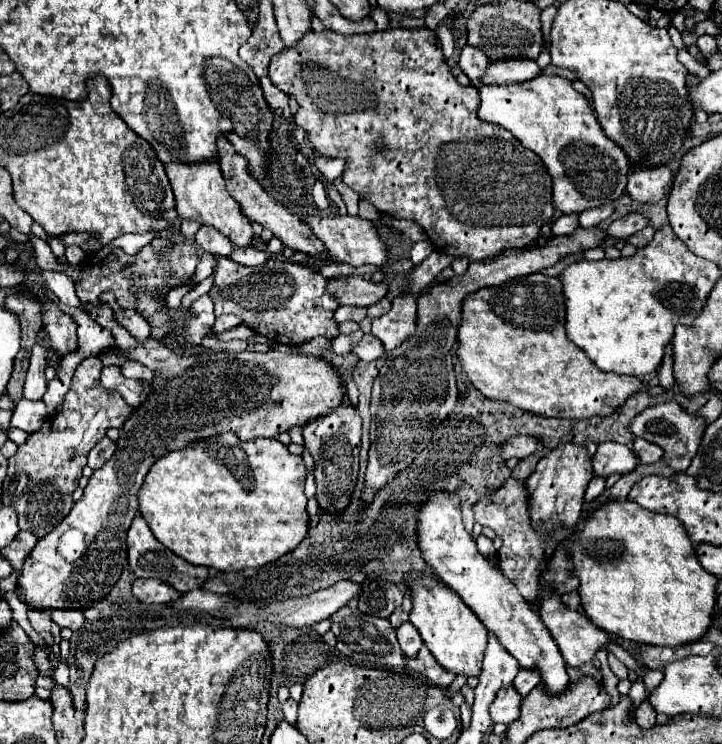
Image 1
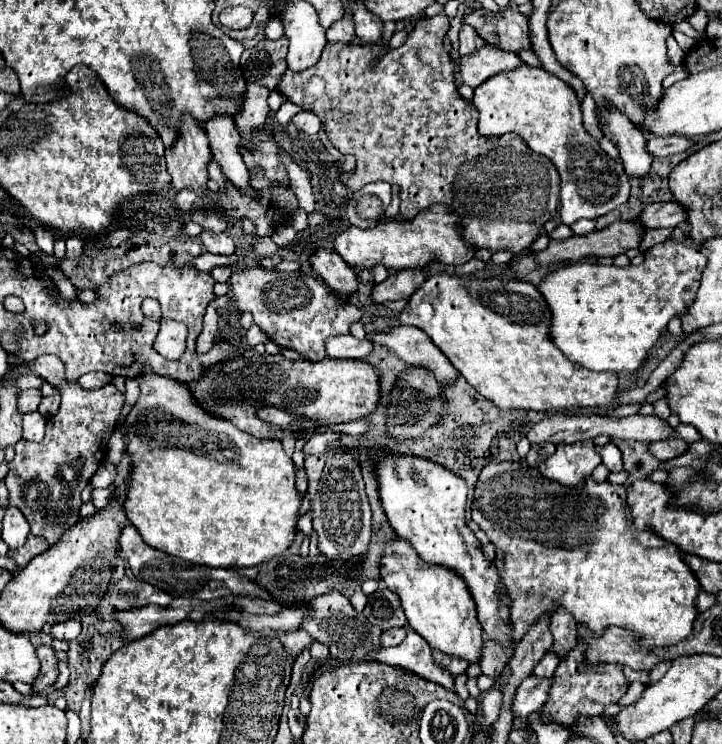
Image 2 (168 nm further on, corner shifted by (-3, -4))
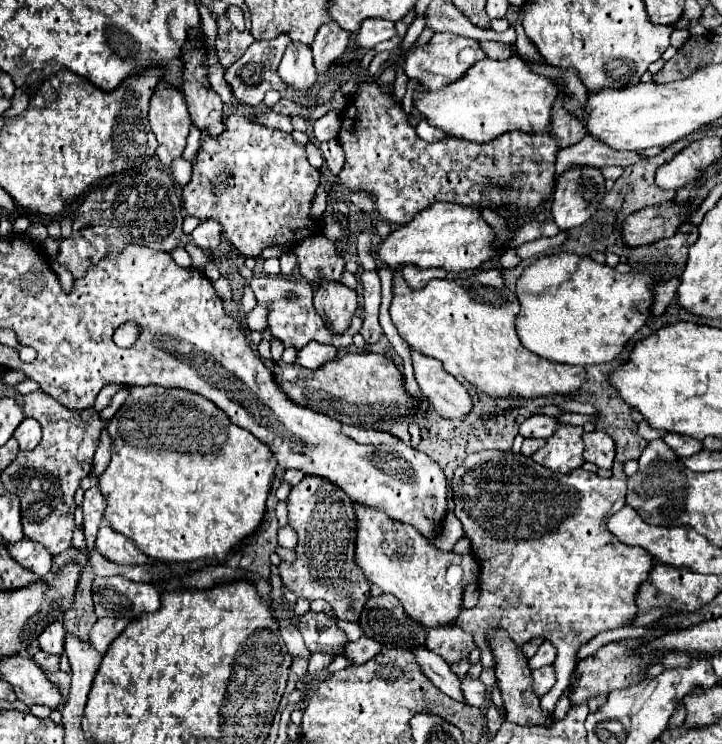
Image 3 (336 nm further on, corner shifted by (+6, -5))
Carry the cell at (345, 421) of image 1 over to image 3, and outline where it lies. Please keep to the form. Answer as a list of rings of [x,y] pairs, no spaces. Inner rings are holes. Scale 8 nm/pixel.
[[[304,475],[288,495],[288,525],[298,533],[298,559],[294,563],[280,563],[282,583],[308,601],[324,599],[338,619],[358,621],[362,607],[370,597],[370,583],[354,559],[354,501],[328,479]]]

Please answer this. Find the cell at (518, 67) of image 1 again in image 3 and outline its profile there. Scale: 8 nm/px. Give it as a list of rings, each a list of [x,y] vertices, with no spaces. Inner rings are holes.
[[[434,33],[426,45],[422,45],[422,47],[412,45],[408,49],[404,71],[408,77],[420,79],[420,83],[424,87],[428,87],[430,91],[438,91],[438,89],[448,87],[450,83],[456,83],[458,79],[462,79],[462,75],[466,75],[468,67],[478,63],[482,57],[488,57],[488,55],[480,49],[480,45],[474,39],[466,39],[460,35],[452,35],[452,33]]]

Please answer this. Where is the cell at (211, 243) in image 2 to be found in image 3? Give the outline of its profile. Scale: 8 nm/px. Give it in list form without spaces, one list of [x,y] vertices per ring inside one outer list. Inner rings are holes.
[[[216,221],[200,223],[192,231],[192,241],[206,253],[214,253],[214,249],[220,245],[220,237],[222,237],[222,229]]]

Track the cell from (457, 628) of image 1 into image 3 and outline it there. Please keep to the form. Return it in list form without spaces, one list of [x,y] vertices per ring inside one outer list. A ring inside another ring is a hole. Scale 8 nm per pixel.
[[[356,505],[356,519],[356,563],[364,571],[366,579],[384,593],[396,595],[406,615],[422,623],[422,627],[454,625],[462,611],[464,589],[478,581],[480,567],[474,555],[458,555],[452,551],[446,553],[438,547],[432,547],[432,543],[414,527],[388,519],[388,515],[382,515],[370,507]]]

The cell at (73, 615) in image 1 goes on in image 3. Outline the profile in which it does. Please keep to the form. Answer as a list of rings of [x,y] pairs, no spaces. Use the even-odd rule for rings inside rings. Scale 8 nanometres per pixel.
[[[60,621],[52,623],[50,627],[46,627],[42,631],[42,635],[38,637],[38,643],[40,643],[40,649],[46,651],[46,653],[62,653],[62,643],[64,643],[64,637],[66,637],[66,629]]]

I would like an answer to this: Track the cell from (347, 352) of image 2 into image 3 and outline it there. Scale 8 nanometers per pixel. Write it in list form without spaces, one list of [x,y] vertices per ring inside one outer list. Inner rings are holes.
[[[308,343],[304,349],[298,351],[296,363],[300,363],[302,367],[308,367],[308,369],[318,369],[322,363],[332,361],[336,357],[338,357],[338,349],[334,349],[332,345]]]

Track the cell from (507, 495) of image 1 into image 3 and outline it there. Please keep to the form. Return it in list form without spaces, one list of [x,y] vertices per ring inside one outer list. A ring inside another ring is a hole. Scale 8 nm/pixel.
[[[480,451],[480,453],[472,453],[466,457],[466,461],[462,463],[462,467],[456,469],[454,477],[452,477],[452,493],[454,493],[454,513],[456,517],[460,519],[460,523],[464,525],[464,533],[466,537],[470,539],[472,543],[472,553],[474,557],[478,559],[478,565],[480,565],[480,579],[478,579],[478,587],[480,587],[480,599],[476,603],[474,609],[466,609],[464,613],[460,613],[460,619],[458,619],[458,627],[462,627],[462,631],[474,635],[474,633],[480,633],[484,635],[484,641],[490,649],[490,639],[494,637],[496,631],[504,629],[508,631],[510,639],[514,639],[516,645],[524,645],[526,641],[534,639],[534,637],[544,637],[548,639],[554,647],[556,647],[556,661],[554,661],[554,671],[556,671],[556,685],[546,693],[542,695],[540,699],[540,707],[544,713],[548,713],[550,721],[556,723],[556,717],[552,715],[554,713],[554,707],[556,707],[556,701],[560,699],[560,695],[566,691],[568,683],[570,683],[570,675],[574,671],[574,665],[576,665],[576,653],[578,649],[588,643],[592,637],[596,637],[598,633],[602,631],[608,631],[608,629],[618,629],[618,627],[630,626],[634,620],[636,613],[638,613],[638,605],[636,605],[636,597],[638,597],[638,587],[648,579],[650,575],[650,567],[654,565],[652,563],[652,557],[650,553],[646,553],[642,547],[630,547],[630,545],[624,545],[620,543],[606,527],[610,515],[614,515],[616,509],[610,509],[610,505],[614,501],[620,501],[626,497],[626,483],[620,481],[620,479],[602,479],[598,477],[596,473],[588,473],[584,469],[574,469],[572,473],[554,473],[538,463],[534,463],[532,459],[524,457],[524,455],[516,455],[512,451]]]

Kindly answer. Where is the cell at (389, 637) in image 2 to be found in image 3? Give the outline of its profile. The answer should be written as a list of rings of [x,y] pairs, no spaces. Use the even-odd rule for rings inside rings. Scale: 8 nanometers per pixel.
[[[360,637],[360,639],[354,641],[354,643],[346,643],[344,655],[350,657],[354,665],[362,665],[362,663],[366,663],[368,659],[376,657],[378,651],[382,651],[384,647],[386,647],[386,645],[382,645],[382,643],[374,641],[374,639],[370,639],[370,637]]]

